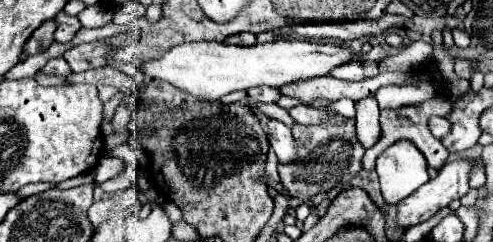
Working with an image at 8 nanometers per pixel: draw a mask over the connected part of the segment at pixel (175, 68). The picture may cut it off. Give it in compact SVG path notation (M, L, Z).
M297 39L273 41L265 45L257 43L253 47L235 47L217 41L199 41L169 47L167 51L161 51L157 57L147 59L143 63L143 73L147 79L167 81L197 99L217 101L219 97L239 89L249 89L257 85L281 87L285 83L293 83L299 79L323 77L329 75L333 67L343 65L351 59L355 59L355 53L351 49L335 45L317 45Z

